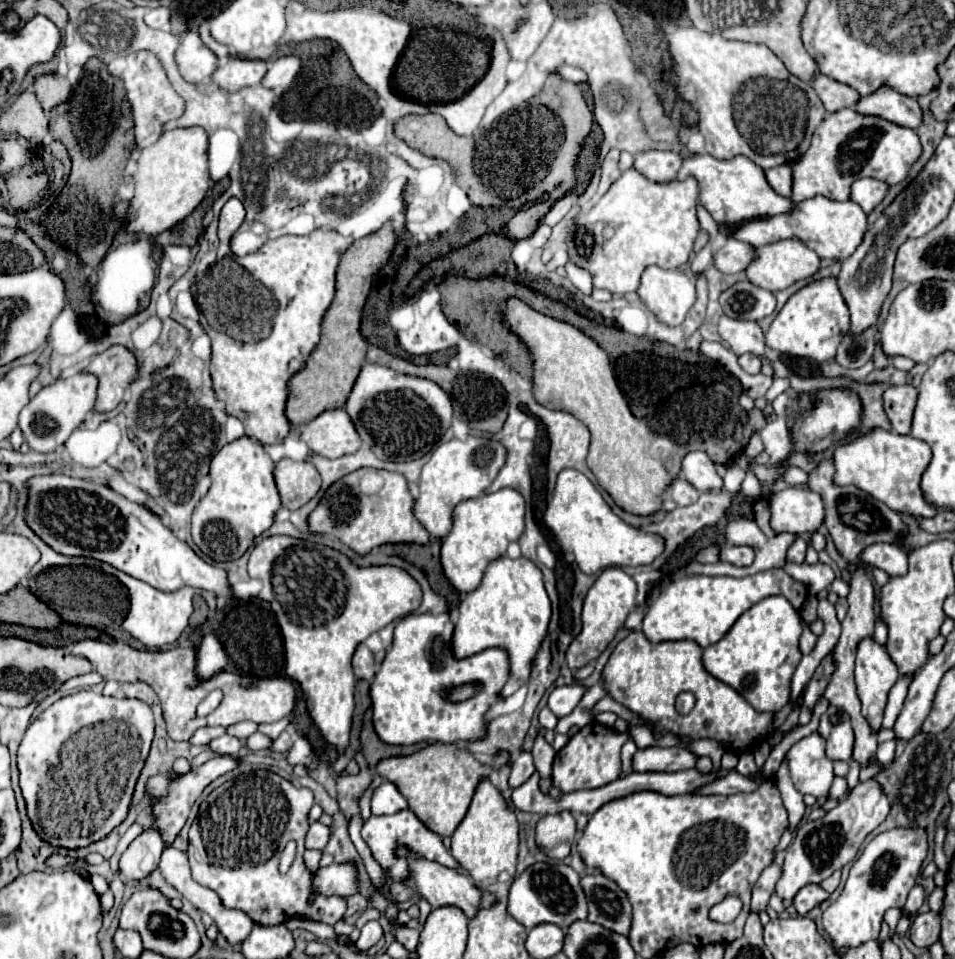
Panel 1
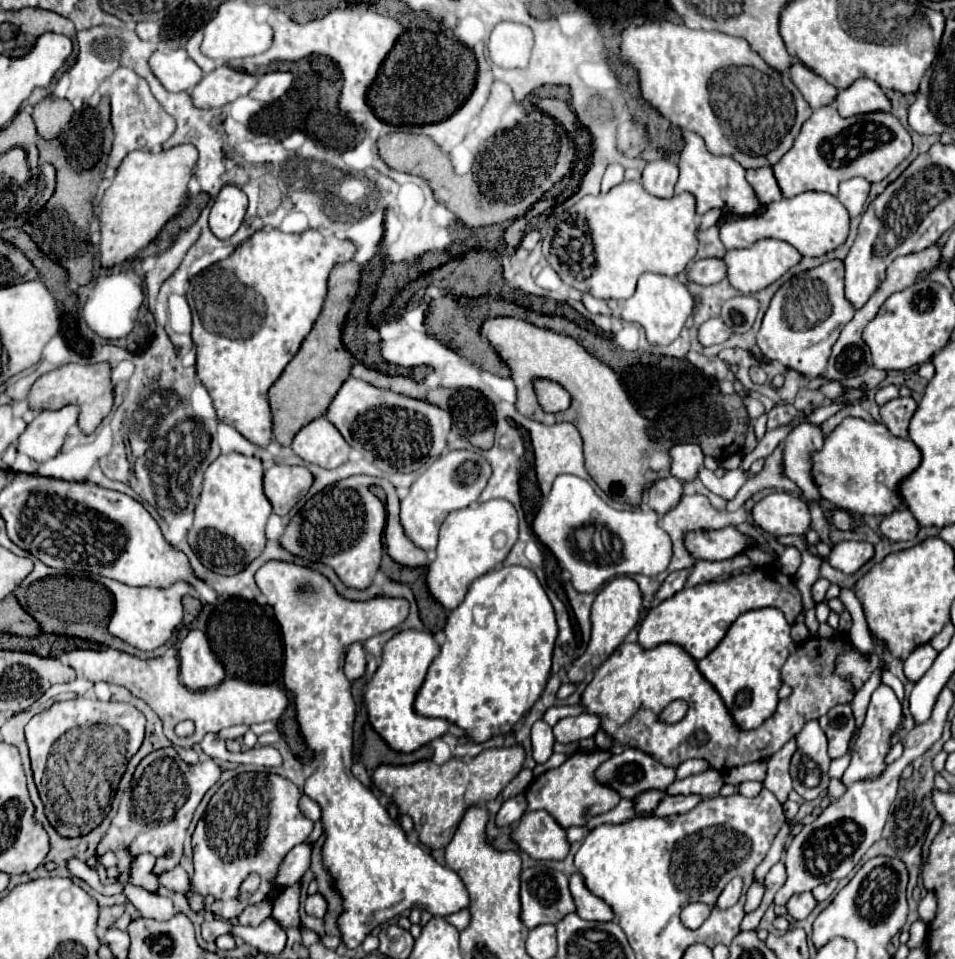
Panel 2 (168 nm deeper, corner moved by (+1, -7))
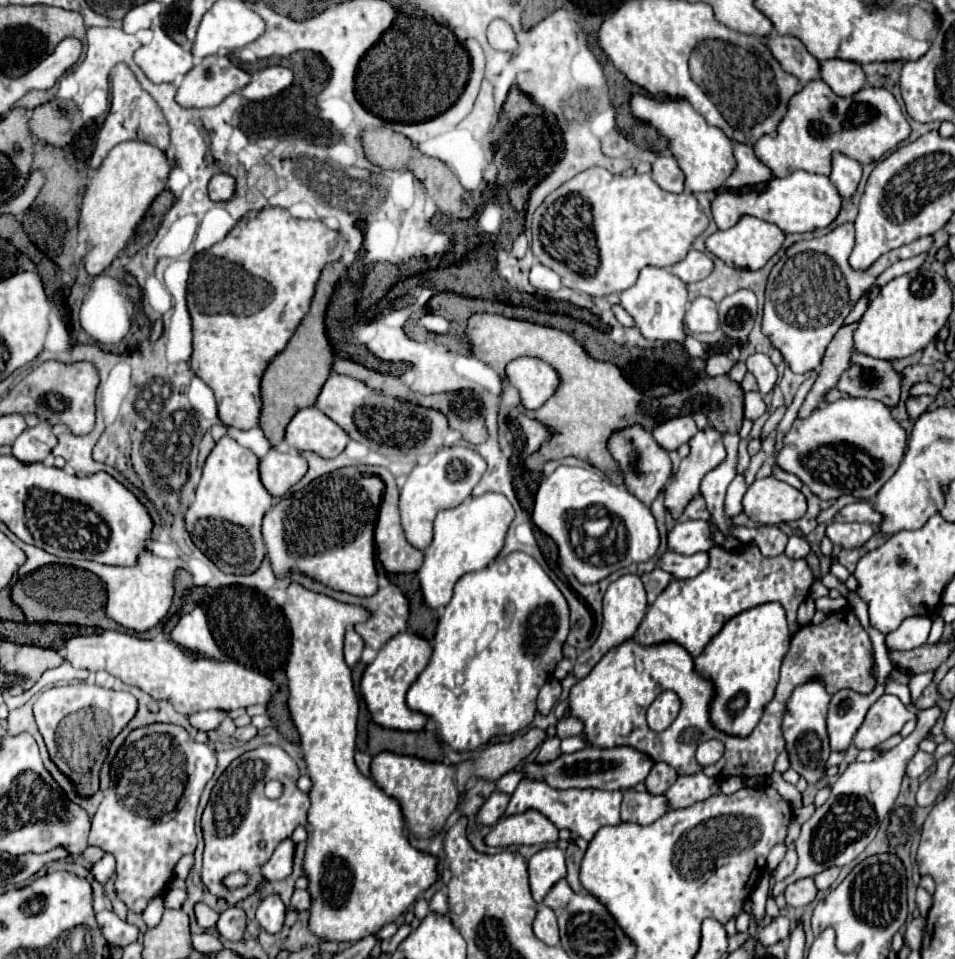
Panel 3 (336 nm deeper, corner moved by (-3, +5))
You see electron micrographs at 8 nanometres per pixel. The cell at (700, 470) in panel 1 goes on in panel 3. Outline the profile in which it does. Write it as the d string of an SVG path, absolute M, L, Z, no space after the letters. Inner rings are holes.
M677 417L655 427L653 437L665 451L677 451L683 443L695 437L697 431L699 429L691 417Z

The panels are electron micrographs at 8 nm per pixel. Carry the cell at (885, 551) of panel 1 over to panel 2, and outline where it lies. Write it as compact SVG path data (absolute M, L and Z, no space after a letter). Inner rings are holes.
M839 541L831 547L827 561L843 573L855 573L873 557L873 545L867 541Z

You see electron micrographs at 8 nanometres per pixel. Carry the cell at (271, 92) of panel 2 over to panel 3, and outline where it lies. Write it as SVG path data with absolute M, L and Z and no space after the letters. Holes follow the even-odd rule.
M267 67L251 77L251 83L241 91L251 101L263 101L271 95L277 95L293 81L293 71L287 67Z

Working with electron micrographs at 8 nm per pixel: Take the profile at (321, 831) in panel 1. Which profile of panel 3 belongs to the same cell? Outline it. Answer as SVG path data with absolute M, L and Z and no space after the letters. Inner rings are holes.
M293 839L281 841L273 857L263 865L263 877L267 881L279 881L279 879L289 877L293 871L293 855L295 855Z

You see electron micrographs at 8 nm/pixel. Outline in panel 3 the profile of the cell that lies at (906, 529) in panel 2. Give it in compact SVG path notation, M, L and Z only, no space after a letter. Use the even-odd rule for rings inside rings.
M859 501L845 505L833 521L855 521L855 523L869 523L873 527L883 523L883 513L875 513L875 507L869 501Z

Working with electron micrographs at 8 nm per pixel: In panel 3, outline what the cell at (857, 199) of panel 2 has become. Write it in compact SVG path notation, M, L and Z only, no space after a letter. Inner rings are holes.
M835 153L833 155L833 171L831 171L829 179L837 187L841 197L851 199L861 181L861 165L841 153Z

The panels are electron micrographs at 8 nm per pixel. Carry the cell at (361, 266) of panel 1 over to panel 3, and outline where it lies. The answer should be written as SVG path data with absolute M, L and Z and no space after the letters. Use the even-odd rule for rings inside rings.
M335 261L329 263L317 283L317 291L311 303L311 311L307 313L307 317L301 321L299 329L295 331L295 335L291 337L291 341L287 343L285 351L279 353L267 367L263 379L261 379L261 393L263 393L263 413L261 413L261 429L265 431L267 439L273 445L279 445L285 437L285 429L291 421L291 417L303 409L303 407L311 407L317 397L319 397L319 389L323 389L327 377L331 375L331 365L335 361L333 355L333 347L331 341L327 339L325 333L325 309L331 301L333 289L337 285L337 281L341 279L341 275L347 271L347 265L343 261Z

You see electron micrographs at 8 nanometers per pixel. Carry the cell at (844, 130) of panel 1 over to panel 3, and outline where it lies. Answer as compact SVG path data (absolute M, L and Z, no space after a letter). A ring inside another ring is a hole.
M815 79L797 93L779 125L777 137L761 137L755 143L757 157L775 177L789 177L803 169L807 173L831 173L831 153L843 153L861 165L879 161L911 135L911 125L901 113L899 103L887 89L863 87L853 97L837 97L823 79Z

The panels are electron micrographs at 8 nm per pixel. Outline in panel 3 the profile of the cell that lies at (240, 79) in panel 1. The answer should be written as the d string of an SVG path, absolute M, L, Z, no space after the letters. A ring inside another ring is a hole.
M211 55L201 59L183 79L177 91L181 107L215 107L227 95L243 89L251 75L229 61L229 57Z

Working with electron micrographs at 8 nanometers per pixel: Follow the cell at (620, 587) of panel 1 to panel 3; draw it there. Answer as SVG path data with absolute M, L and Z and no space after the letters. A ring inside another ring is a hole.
M621 575L617 581L613 581L605 595L603 595L603 627L601 627L601 633L597 637L597 641L587 649L583 651L577 661L575 661L575 669L573 669L573 675L577 679L583 679L595 663L599 663L599 659L613 647L619 647L623 641L631 639L641 623L641 619L645 617L645 609L647 609L647 599L645 599L645 589L643 589L643 583L641 583L641 577L639 575Z

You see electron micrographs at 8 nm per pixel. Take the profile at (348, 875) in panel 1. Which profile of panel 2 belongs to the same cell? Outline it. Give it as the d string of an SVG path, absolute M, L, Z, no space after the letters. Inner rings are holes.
M315 893L315 895L307 897L307 901L305 901L305 911L307 911L307 915L321 919L321 917L325 915L325 911L327 911L327 903L323 901L323 897L321 897L319 893Z

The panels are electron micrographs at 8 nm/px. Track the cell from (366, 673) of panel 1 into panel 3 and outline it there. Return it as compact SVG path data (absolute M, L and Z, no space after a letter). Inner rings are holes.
M347 629L347 635L345 635L345 661L349 667L353 667L359 659L361 659L361 653L363 653L363 639L355 633L355 629Z

